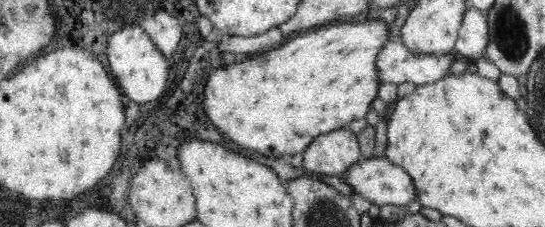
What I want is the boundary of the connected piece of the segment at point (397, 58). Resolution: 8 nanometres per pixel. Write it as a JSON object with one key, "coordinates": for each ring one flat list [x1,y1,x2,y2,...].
{"coordinates":[[389,41,388,44,382,47,382,51,376,57,375,69,379,72,380,83,415,83,417,86,428,85,434,83,442,77,451,74,451,65,454,62,453,53,446,53,443,55,416,55,411,52,410,48,404,46,401,42]]}

